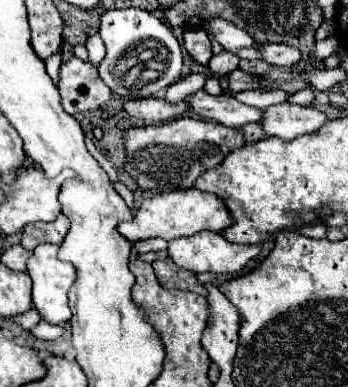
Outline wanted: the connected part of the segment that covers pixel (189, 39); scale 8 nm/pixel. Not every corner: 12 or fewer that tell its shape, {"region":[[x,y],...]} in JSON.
{"region":[[202,28],[184,32],[184,48],[202,66],[212,44]]}

